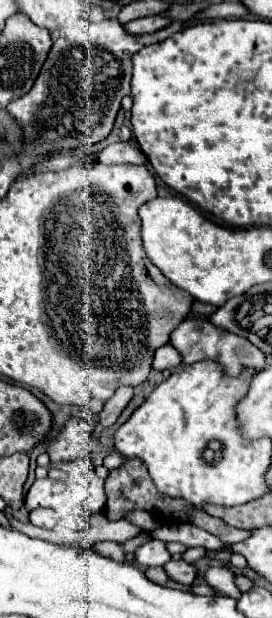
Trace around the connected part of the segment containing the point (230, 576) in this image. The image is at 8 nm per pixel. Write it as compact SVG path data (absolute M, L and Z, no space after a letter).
M210 567L206 571L206 583L220 595L228 595L232 599L240 597L240 589L234 583L234 573L228 567Z

